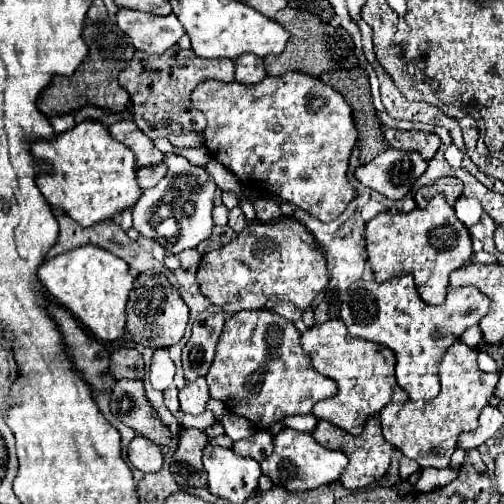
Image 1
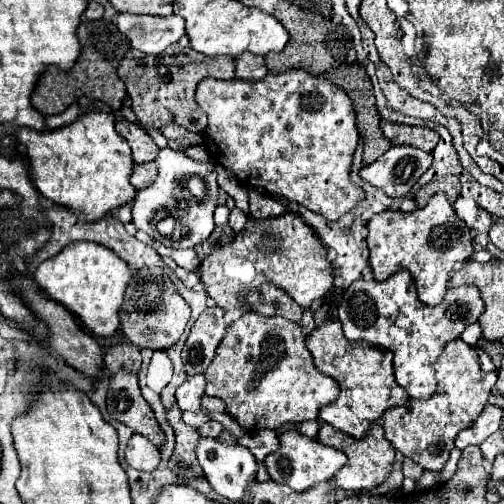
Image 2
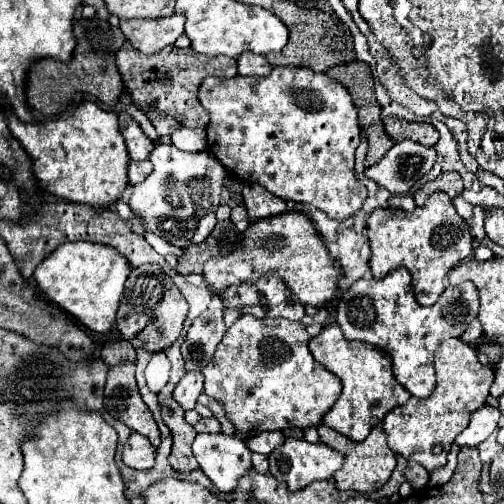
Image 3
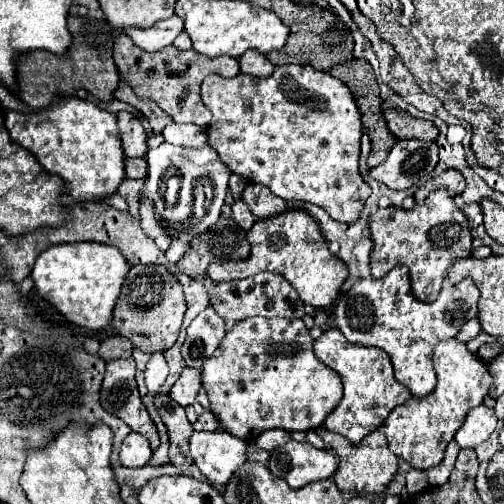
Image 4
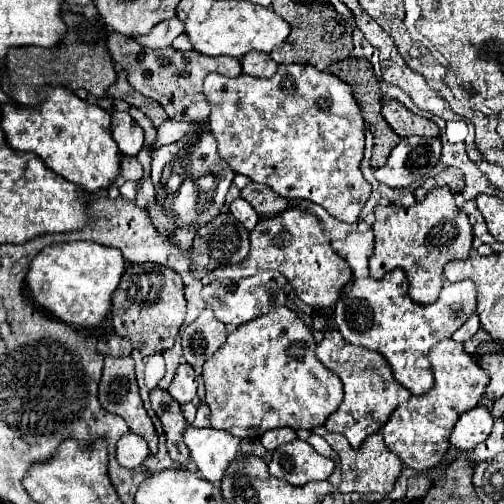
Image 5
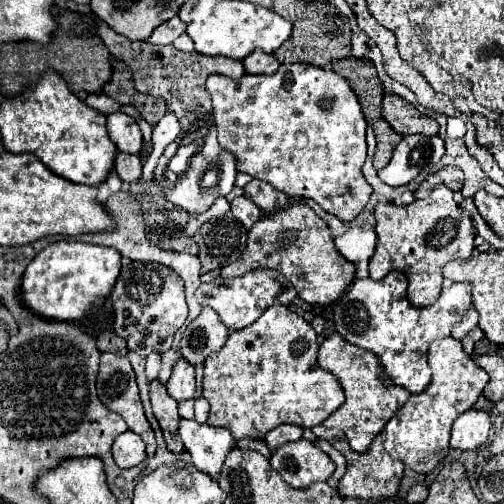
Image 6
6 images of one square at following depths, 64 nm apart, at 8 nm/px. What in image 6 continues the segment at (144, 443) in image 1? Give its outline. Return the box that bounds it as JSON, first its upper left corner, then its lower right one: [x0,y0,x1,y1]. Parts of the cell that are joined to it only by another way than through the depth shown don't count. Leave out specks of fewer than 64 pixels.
[112,430,146,468]

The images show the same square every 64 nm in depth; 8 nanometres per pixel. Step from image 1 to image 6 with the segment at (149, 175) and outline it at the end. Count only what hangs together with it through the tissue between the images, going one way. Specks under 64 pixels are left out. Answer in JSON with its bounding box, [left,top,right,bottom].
[116,152,142,182]

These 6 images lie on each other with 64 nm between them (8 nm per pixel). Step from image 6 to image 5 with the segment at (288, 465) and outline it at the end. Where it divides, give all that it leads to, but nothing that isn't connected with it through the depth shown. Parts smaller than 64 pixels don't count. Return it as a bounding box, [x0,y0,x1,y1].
[268,440,336,486]

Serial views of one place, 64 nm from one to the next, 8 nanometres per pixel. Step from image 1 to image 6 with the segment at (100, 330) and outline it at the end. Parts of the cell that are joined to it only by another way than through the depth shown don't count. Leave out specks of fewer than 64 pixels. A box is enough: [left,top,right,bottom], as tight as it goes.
[22,242,120,322]

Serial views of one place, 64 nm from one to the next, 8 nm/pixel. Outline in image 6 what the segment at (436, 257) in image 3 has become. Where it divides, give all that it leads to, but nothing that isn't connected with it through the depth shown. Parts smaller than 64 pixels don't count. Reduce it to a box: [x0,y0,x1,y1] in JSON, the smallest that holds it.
[370,186,474,306]

